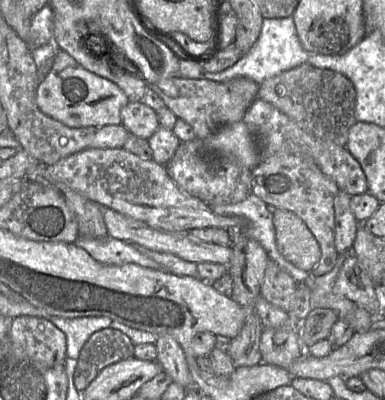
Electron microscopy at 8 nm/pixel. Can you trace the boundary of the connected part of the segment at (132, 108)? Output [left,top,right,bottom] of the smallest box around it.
[121,102,161,139]

